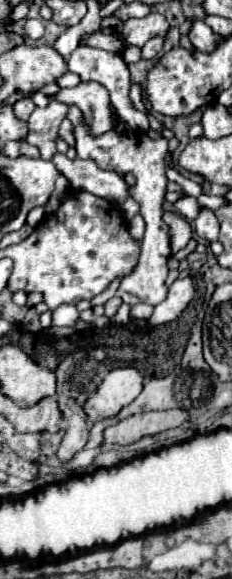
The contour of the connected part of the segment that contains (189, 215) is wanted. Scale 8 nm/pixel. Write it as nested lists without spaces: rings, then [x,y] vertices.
[[[182,197],[182,199],[178,199],[176,203],[174,203],[174,207],[176,207],[176,211],[182,215],[182,217],[186,217],[186,219],[196,219],[198,217],[198,213],[200,213],[200,207],[198,207],[198,201],[194,199],[194,197]]]

